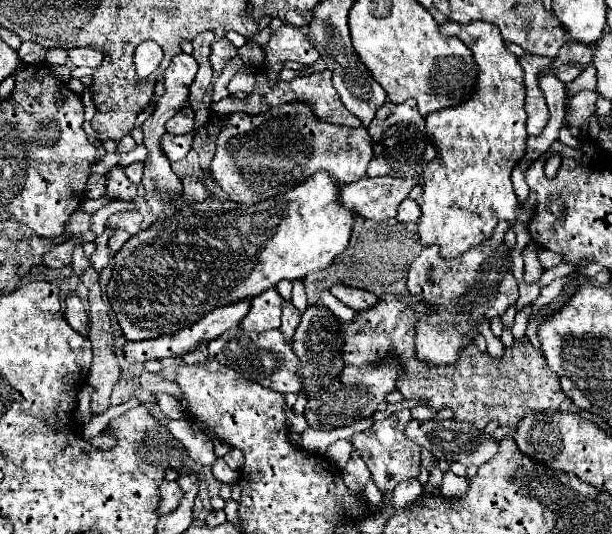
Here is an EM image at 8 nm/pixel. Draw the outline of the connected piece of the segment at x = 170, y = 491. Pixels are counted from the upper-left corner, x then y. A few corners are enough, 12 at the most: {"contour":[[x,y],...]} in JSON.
{"contour":[[162,481],[158,515],[176,511],[184,491],[176,481]]}

